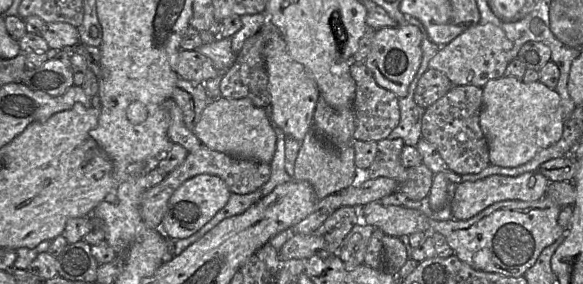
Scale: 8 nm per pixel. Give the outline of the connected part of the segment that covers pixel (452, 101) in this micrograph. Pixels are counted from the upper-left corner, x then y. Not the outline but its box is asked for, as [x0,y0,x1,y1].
[422,85,489,174]

